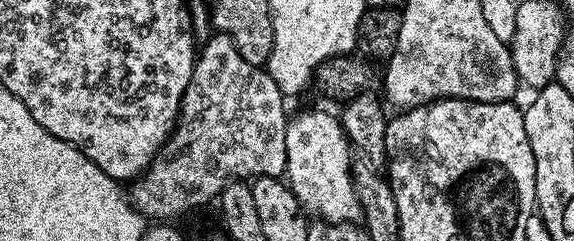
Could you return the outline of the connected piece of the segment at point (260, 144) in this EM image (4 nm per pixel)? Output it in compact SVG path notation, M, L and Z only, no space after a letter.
M215 33L213 36L205 39L203 46L206 47L203 50L201 47L200 53L195 57L192 80L184 92L184 100L178 113L178 121L174 127L173 134L166 139L166 145L162 147L154 163L143 172L141 178L137 179L129 187L131 190L128 190L128 197L134 203L135 210L147 220L178 220L174 218L188 213L189 210L196 209L197 206L206 206L209 202L211 205L231 180L253 180L255 178L263 178L264 176L282 178L286 173L286 128L288 125L288 113L286 114L286 106L284 104L286 102L280 88L277 87L272 76L267 74L267 71L263 67L248 64L248 60L244 60L244 56L240 56L236 44L228 35Z

